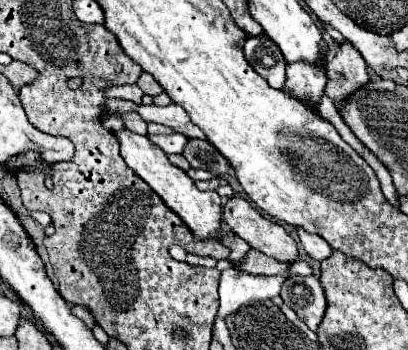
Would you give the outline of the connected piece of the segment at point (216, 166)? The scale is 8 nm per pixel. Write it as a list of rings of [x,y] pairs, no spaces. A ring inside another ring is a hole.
[[[188,139],[182,155],[188,159],[192,169],[206,169],[206,171],[212,171],[216,177],[228,173],[230,169],[228,161],[208,141]]]

